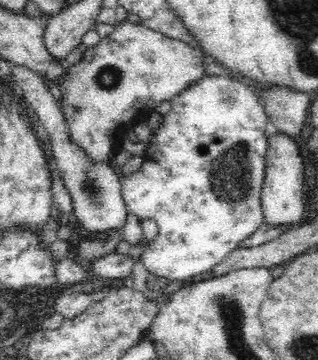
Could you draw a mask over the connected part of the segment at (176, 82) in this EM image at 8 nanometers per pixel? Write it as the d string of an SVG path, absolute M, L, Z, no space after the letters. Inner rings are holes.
M128 20L114 24L114 32L102 38L95 47L88 47L76 64L67 64L67 71L59 80L62 90L60 109L66 121L69 139L77 142L94 162L111 164L110 156L121 150L122 137L137 120L154 111L161 102L171 101L174 96L187 90L205 74L203 52L165 35L152 31L142 24Z

